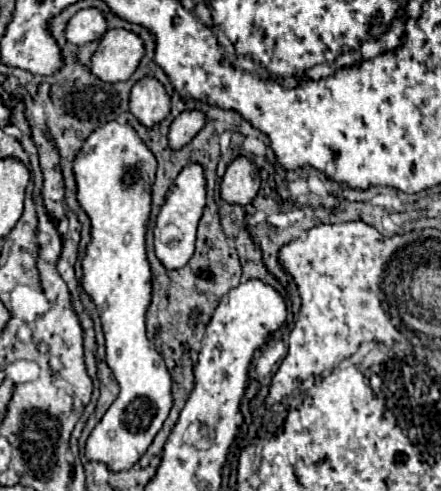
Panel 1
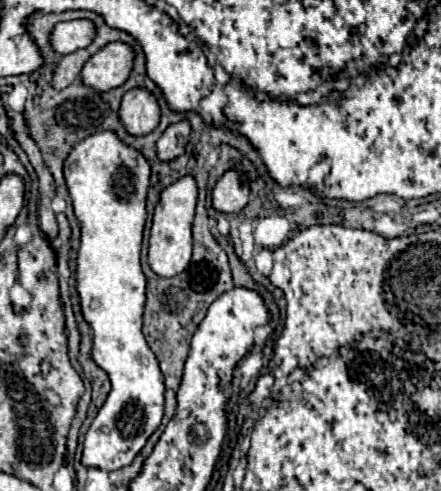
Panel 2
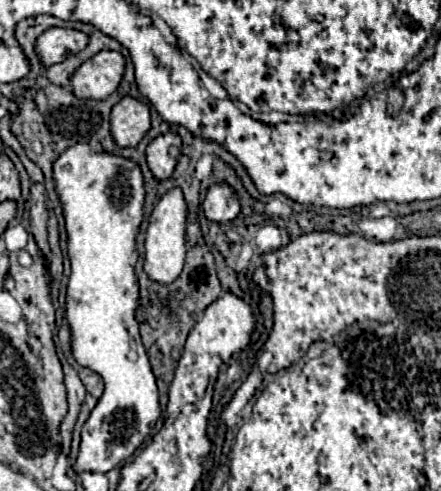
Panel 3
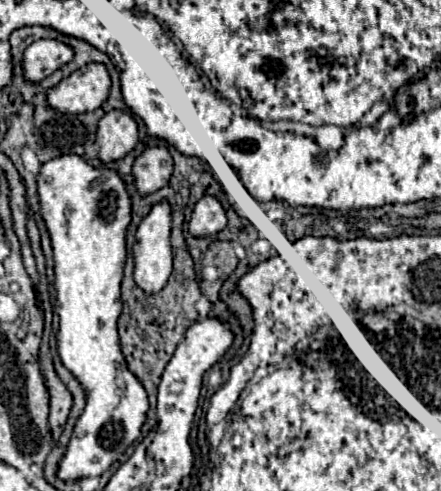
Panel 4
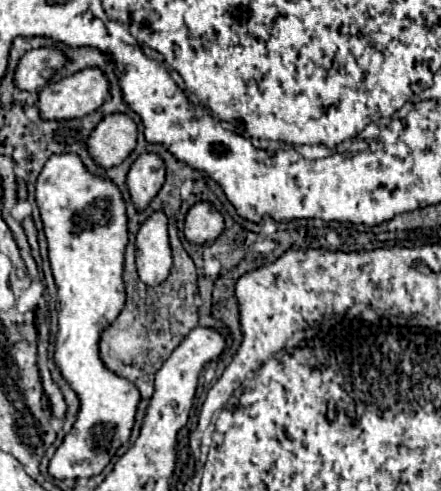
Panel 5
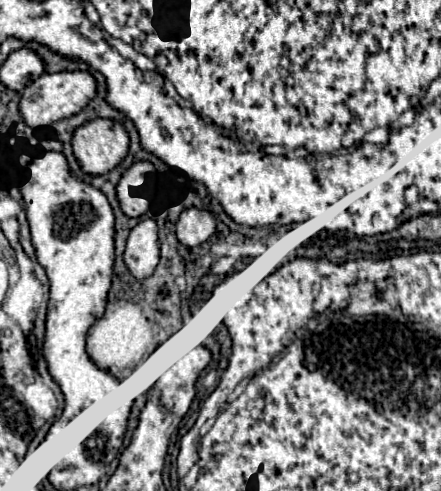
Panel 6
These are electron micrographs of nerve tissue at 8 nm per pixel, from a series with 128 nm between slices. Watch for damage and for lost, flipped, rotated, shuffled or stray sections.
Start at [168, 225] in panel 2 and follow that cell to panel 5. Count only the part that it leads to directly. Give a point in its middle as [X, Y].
[154, 250]

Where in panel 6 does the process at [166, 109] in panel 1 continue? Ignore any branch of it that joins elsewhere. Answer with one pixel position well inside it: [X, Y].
[99, 147]

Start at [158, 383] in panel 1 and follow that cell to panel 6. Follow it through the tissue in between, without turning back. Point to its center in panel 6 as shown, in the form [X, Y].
[72, 225]

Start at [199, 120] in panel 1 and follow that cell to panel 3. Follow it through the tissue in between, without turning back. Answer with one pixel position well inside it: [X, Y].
[163, 154]

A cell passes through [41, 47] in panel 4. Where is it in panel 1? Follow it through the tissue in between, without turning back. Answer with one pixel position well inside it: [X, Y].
[89, 25]

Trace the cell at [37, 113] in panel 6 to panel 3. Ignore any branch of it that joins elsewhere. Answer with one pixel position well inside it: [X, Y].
[98, 77]

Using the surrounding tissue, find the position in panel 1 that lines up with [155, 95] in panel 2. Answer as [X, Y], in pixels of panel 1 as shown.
[155, 95]

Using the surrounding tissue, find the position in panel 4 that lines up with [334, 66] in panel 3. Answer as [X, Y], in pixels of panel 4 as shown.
[343, 58]

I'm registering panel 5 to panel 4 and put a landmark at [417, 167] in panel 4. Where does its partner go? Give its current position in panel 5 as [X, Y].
[411, 173]

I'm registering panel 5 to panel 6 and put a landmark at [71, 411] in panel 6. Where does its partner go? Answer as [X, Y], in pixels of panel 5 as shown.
[77, 418]

